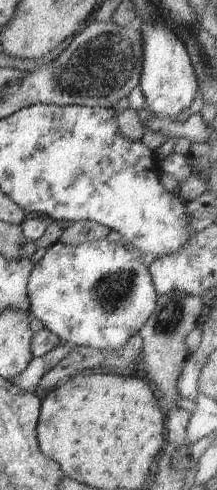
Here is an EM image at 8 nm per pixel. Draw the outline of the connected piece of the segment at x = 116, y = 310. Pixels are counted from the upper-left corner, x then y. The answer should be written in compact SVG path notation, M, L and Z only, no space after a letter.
M101 239L92 243L82 244L79 246L68 245L58 240L55 244L46 248L44 256L38 263L34 264L30 272L30 280L27 285L28 298L30 300L30 316L31 319L39 318L44 328L48 328L59 336L61 341L67 341L71 345L81 345L84 347L93 347L102 350L119 350L125 346L125 343L138 334L145 321L151 316L157 304L157 291L153 286L153 281L149 269L139 258L139 253L130 248L128 245L122 246L122 242L118 244L110 242L108 239Z

